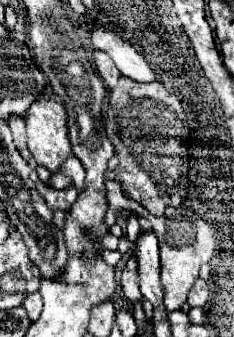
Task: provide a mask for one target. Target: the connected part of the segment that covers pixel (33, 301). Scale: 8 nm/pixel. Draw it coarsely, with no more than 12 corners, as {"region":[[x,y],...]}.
{"region":[[28,293],[24,307],[28,317],[36,321],[42,311],[40,293]]}

